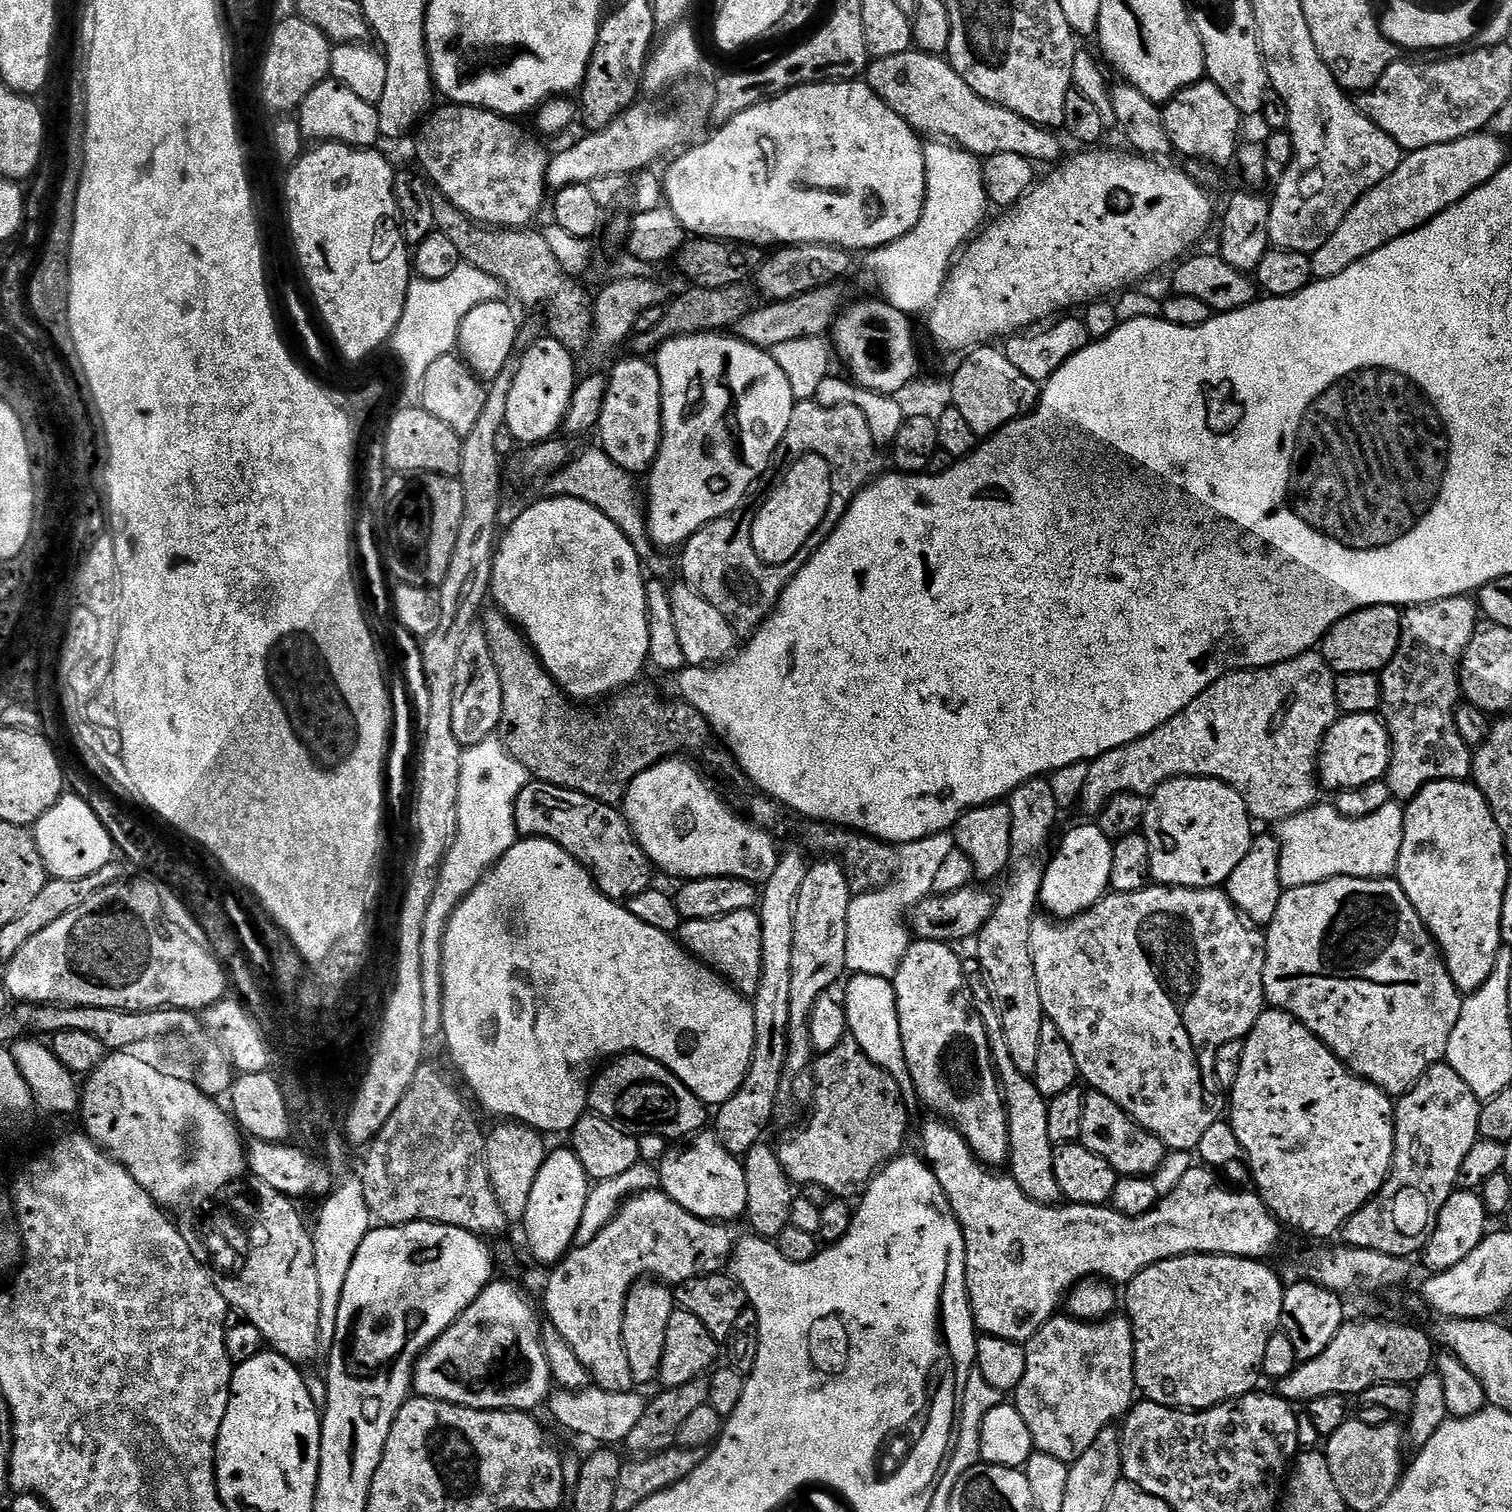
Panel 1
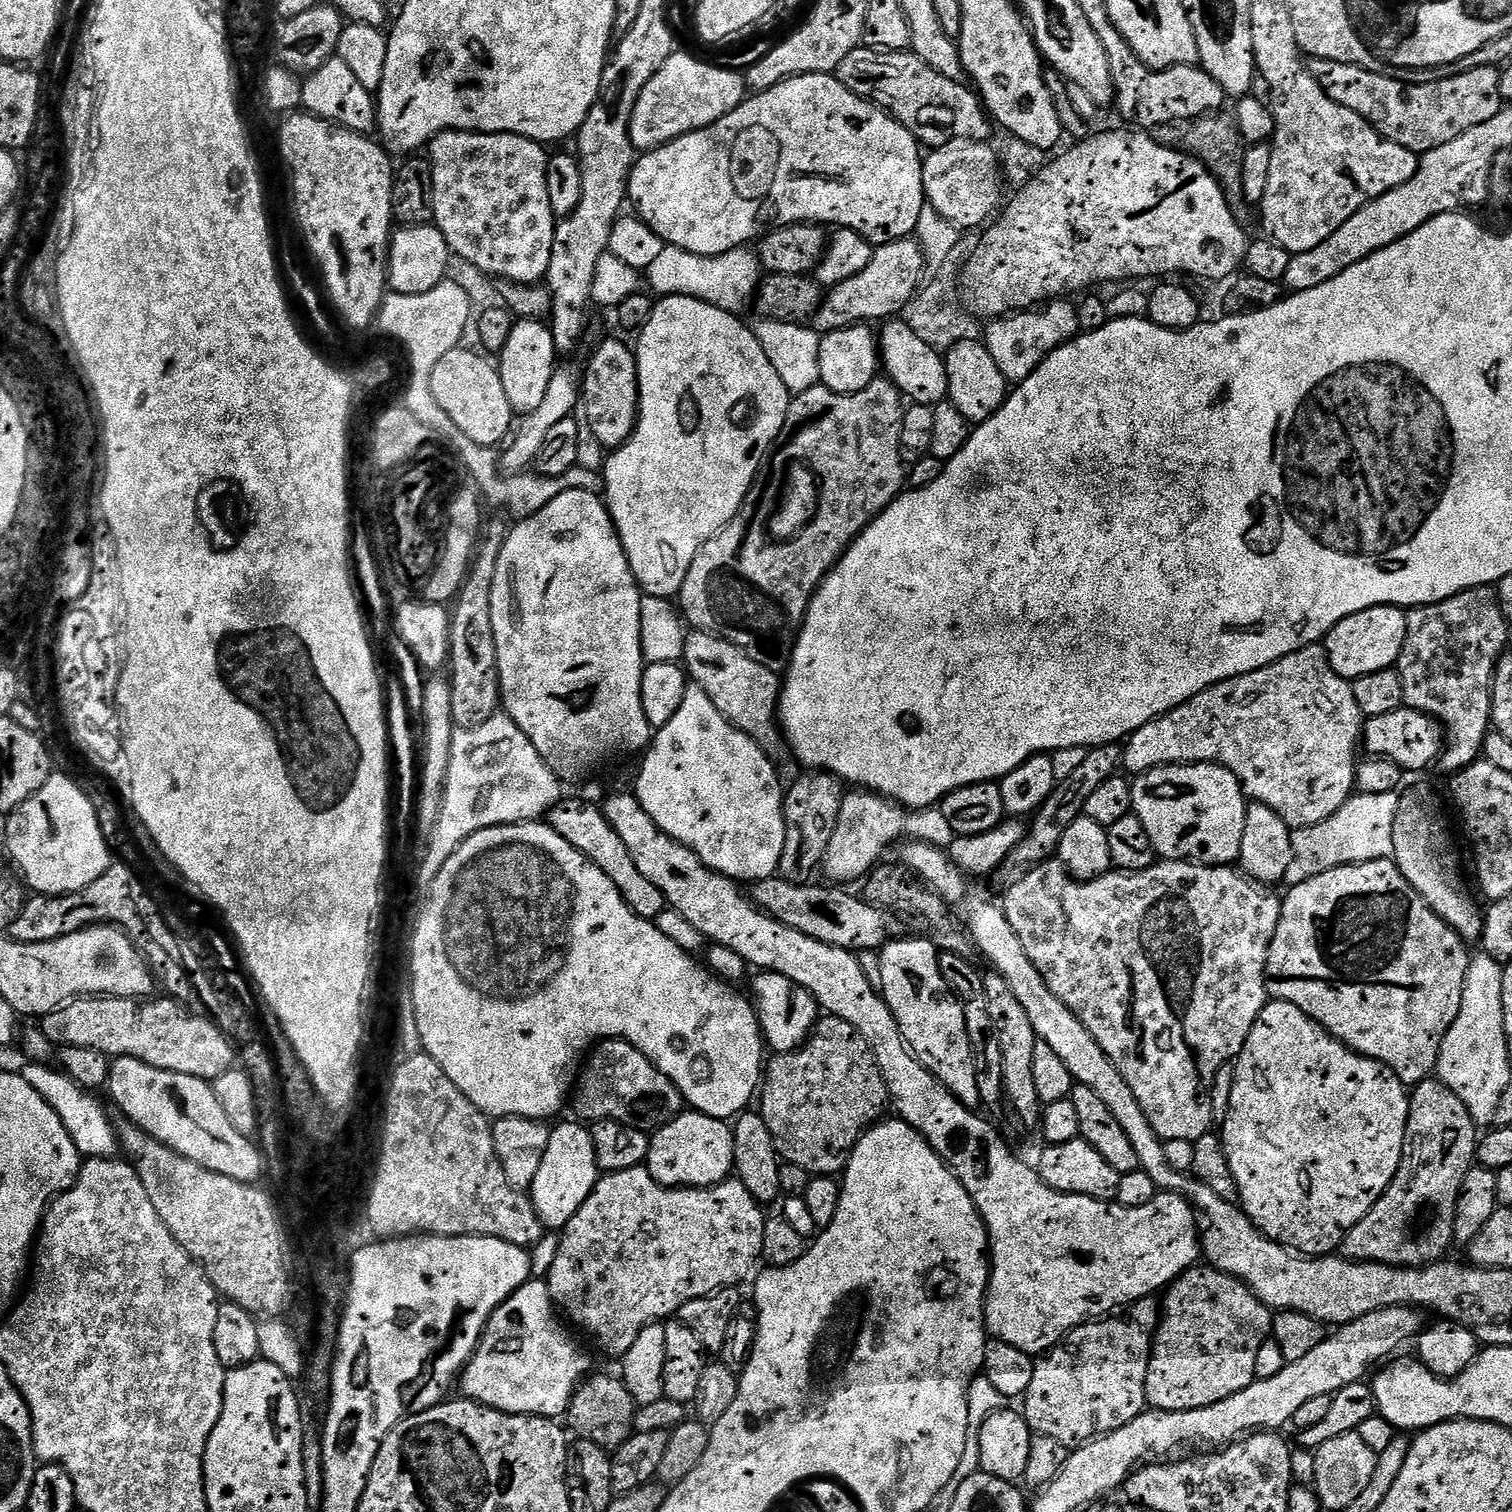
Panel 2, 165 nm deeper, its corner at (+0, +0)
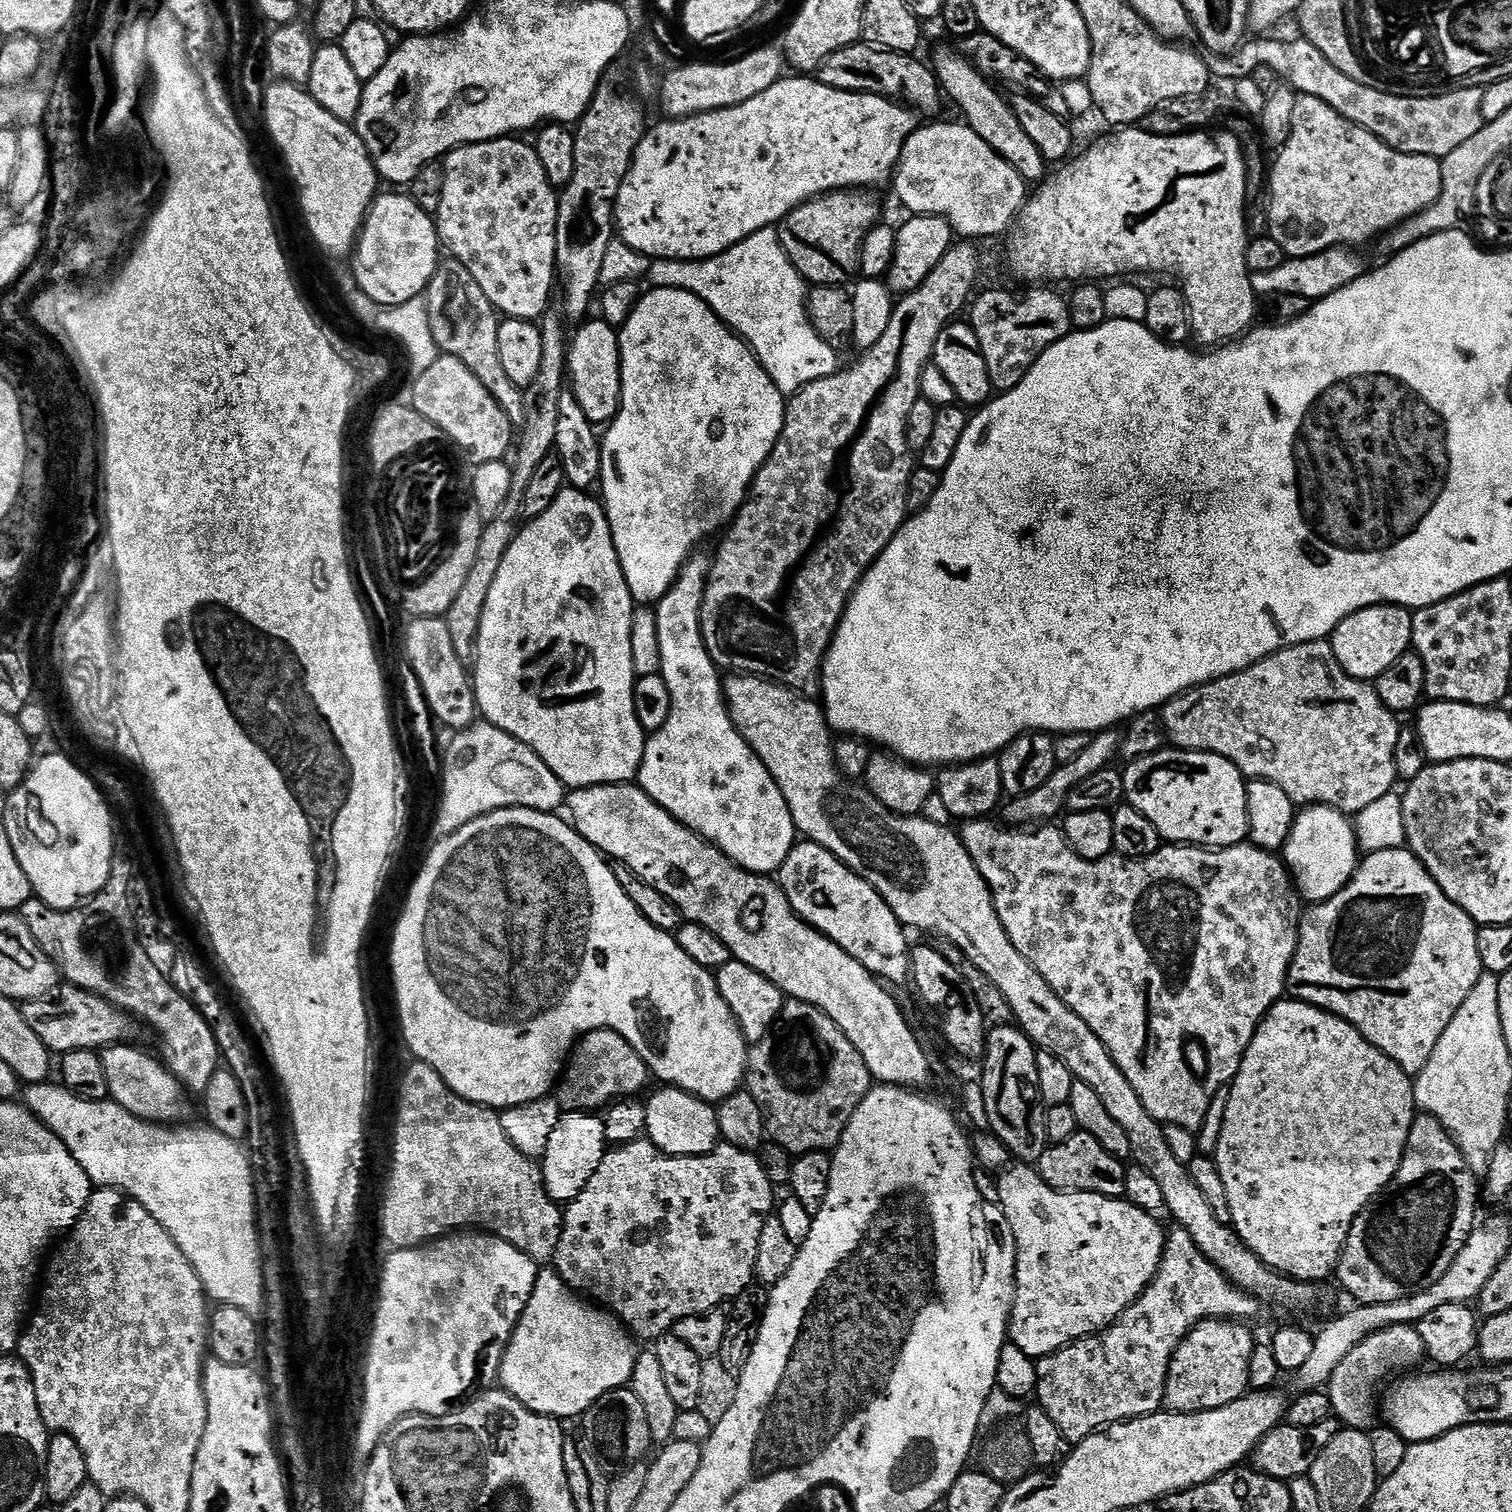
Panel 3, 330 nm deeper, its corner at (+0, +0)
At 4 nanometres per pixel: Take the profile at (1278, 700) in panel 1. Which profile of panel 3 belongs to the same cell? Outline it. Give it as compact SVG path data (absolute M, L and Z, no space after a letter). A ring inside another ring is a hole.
M1327 639L1295 644L1276 652L1273 656L1267 656L1257 664L1250 664L1240 672L1229 676L1223 676L1217 680L1211 680L1208 684L1199 684L1197 688L1189 688L1181 696L1169 700L1162 708L1162 719L1167 739L1177 748L1194 752L1213 752L1222 758L1226 758L1236 766L1248 780L1269 780L1274 786L1282 786L1286 794L1297 806L1311 806L1314 804L1327 804L1329 808L1336 808L1345 814L1355 814L1366 810L1366 806L1378 802L1388 792L1397 787L1396 763L1394 762L1394 750L1398 747L1398 740L1402 724L1396 720L1397 713L1392 712L1378 698L1375 683L1367 680L1359 680L1342 670L1338 658L1334 658L1334 650Z

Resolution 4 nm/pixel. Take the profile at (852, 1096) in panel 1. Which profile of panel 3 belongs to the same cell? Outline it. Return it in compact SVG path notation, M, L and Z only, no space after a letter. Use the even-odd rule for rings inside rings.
M789 999L785 1003L782 1011L780 1011L780 1017L777 1018L775 1024L772 1025L772 1028L766 1034L766 1038L762 1038L762 1042L751 1045L748 1053L746 1090L757 1100L758 1106L761 1107L761 1112L764 1115L764 1124L767 1128L767 1135L770 1137L771 1143L780 1144L787 1152L793 1154L802 1152L828 1152L829 1150L835 1149L836 1145L840 1143L842 1134L846 1130L846 1126L850 1122L854 1110L858 1110L858 1106L866 1098L866 1094L873 1086L874 1081L870 1070L866 1066L862 1054L858 1054L858 1050L854 1050L850 1038L846 1038L846 1034L842 1034L842 1030L825 1012L801 1000Z

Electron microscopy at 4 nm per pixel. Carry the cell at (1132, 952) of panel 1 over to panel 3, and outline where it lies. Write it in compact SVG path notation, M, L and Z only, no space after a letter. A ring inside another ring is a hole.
M992 818L969 820L961 827L964 829L959 829L958 835L961 842L966 846L966 850L974 862L974 866L978 866L982 878L988 883L988 889L992 892L992 901L996 907L996 913L1002 922L1002 926L1006 930L1006 934L1010 938L1010 942L1014 942L1014 950L1018 950L1018 954L1022 954L1022 958L1026 958L1026 962L1030 962L1030 966L1034 966L1034 970L1038 970L1038 974L1042 974L1042 978L1046 978L1050 990L1054 990L1054 994L1058 994L1058 998L1062 998L1062 1002L1066 1002L1066 1006L1070 1006L1070 1010L1074 1010L1074 1014L1078 1014L1078 1018L1082 1018L1082 1022L1086 1022L1086 1026L1090 1026L1090 1030L1094 1030L1094 1034L1098 1034L1098 1038L1106 1046L1110 1058L1114 1058L1118 1070L1122 1070L1122 1074L1126 1074L1126 1082L1130 1082L1130 1086L1134 1086L1138 1098L1142 1098L1142 1106L1146 1106L1146 1110L1155 1120L1160 1121L1163 1125L1173 1124L1174 1126L1182 1126L1191 1132L1199 1133L1202 1122L1206 1122L1206 1110L1210 1110L1210 1102L1214 1102L1214 1094L1218 1094L1220 1088L1231 1085L1232 1080L1238 1074L1238 1066L1242 1066L1242 1058L1246 1054L1246 1050L1250 1046L1250 1042L1254 1038L1258 1026L1264 1021L1264 1015L1282 999L1286 992L1288 971L1292 965L1294 954L1298 950L1300 918L1302 915L1302 907L1300 908L1300 904L1302 905L1302 897L1300 893L1296 891L1296 885L1292 883L1291 875L1283 859L1281 859L1277 853L1268 852L1264 848L1257 848L1256 845L1251 842L1245 842L1235 844L1229 848L1217 848L1215 850L1209 850L1199 846L1161 846L1157 852L1141 860L1132 860L1129 856L1121 856L1119 854L1103 856L1101 860L1087 860L1079 856L1078 853L1072 849L1070 842L1064 837L1063 831L1061 831L1059 827L1005 826L1000 822L995 824L994 821L995 819Z

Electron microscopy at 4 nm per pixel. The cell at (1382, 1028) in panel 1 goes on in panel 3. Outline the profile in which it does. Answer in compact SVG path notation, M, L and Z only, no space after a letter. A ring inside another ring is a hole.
M1405 846L1403 848L1391 848L1390 850L1378 850L1369 852L1361 859L1356 872L1352 876L1352 881L1343 888L1334 898L1323 900L1321 904L1311 905L1301 915L1300 937L1298 938L1298 950L1292 959L1292 965L1288 971L1287 991L1295 999L1313 1004L1316 1008L1323 1008L1325 1012L1333 1012L1336 1016L1341 1016L1346 1022L1353 1024L1355 1028L1378 1050L1385 1052L1390 1059L1397 1064L1407 1076L1417 1077L1420 1071L1430 1062L1430 1054L1434 1054L1434 1046L1438 1046L1438 1038L1446 1034L1446 1026L1458 1014L1462 1002L1470 998L1474 986L1478 986L1478 978L1485 975L1482 966L1482 958L1478 958L1478 925L1434 882L1434 878L1426 870L1426 866L1417 858L1412 849Z

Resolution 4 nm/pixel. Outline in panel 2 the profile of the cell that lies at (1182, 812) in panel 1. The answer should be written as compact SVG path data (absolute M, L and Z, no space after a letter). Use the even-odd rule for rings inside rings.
M1167 764L1139 773L1131 785L1133 813L1142 826L1146 826L1146 834L1150 834L1150 842L1154 842L1157 857L1213 866L1232 866L1239 861L1249 801L1240 788L1238 778L1234 778L1230 770L1218 764Z

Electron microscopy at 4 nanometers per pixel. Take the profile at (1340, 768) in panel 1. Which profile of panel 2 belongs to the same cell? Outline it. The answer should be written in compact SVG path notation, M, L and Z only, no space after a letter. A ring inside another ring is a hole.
M1407 706L1365 719L1362 748L1368 756L1387 756L1405 773L1420 772L1439 761L1446 748L1446 732L1439 720Z

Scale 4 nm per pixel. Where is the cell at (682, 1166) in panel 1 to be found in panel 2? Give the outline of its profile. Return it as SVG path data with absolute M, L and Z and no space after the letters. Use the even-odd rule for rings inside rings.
M695 1110L681 1111L669 1124L651 1133L648 1173L667 1188L712 1188L723 1184L735 1169L733 1125Z

